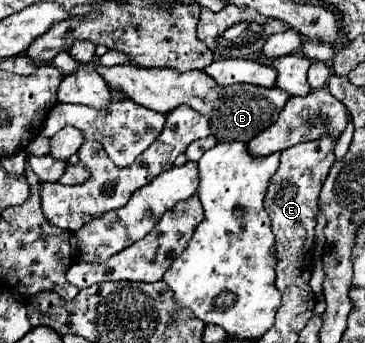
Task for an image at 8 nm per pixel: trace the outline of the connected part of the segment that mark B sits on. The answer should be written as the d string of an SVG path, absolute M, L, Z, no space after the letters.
M100 63L94 65L94 69L104 77L106 85L112 91L122 93L130 101L136 101L138 105L168 113L170 109L178 105L190 105L198 113L204 113L210 117L210 133L218 137L218 143L230 143L230 141L250 141L258 133L262 133L268 125L272 125L280 111L284 109L284 103L288 101L288 93L282 89L264 89L258 85L218 85L210 75L204 71L190 71L190 73L178 73L174 69L142 69L138 65L114 65L104 67Z

